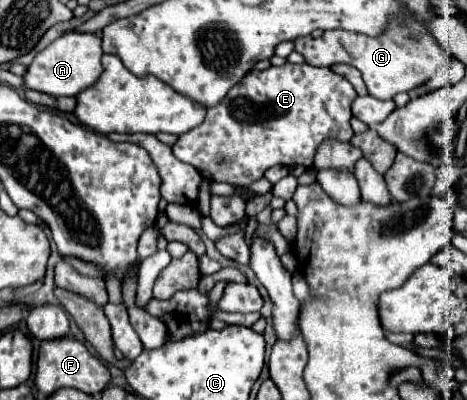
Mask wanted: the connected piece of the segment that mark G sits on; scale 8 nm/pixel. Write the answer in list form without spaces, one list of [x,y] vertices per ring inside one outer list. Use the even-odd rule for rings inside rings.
[[[410,21],[410,25],[394,25],[382,37],[366,37],[364,33],[346,33],[344,29],[326,31],[322,37],[296,37],[294,49],[304,55],[306,63],[316,67],[332,67],[336,63],[354,65],[368,87],[368,93],[378,99],[392,99],[396,93],[410,91],[428,81],[436,69],[446,63],[444,49],[426,33],[426,25]]]

